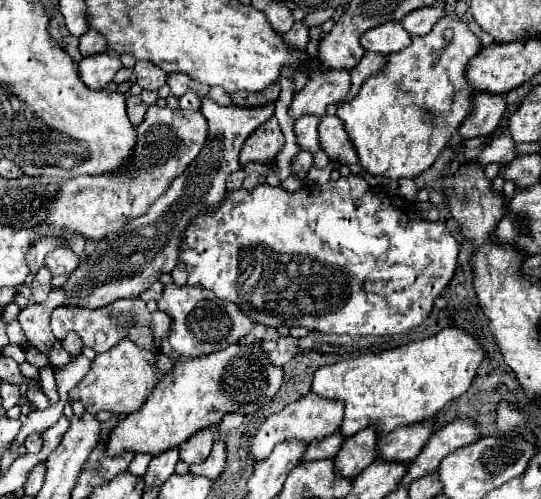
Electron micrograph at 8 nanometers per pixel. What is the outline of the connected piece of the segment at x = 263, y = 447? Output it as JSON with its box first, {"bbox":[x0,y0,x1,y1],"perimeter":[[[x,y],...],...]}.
{"bbox":[250,393,344,461],"perimeter":[[[308,393],[300,401],[290,403],[282,411],[270,415],[258,427],[258,431],[256,431],[254,439],[252,439],[252,445],[250,445],[250,457],[254,461],[262,461],[262,459],[266,459],[272,453],[274,445],[284,443],[284,441],[290,441],[294,437],[298,441],[306,443],[306,445],[312,443],[312,441],[320,441],[320,439],[324,439],[324,437],[328,437],[328,435],[332,435],[332,433],[338,431],[342,415],[344,415],[344,409],[340,407],[340,403],[328,403],[328,399],[316,399],[314,395]]]}

